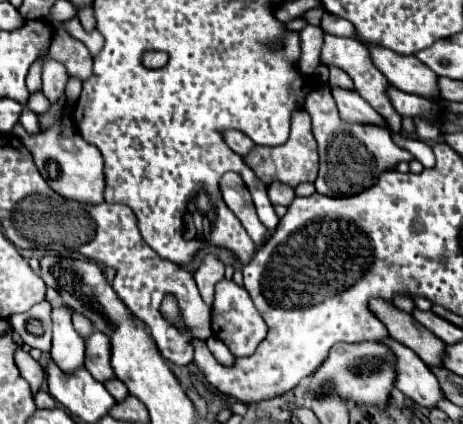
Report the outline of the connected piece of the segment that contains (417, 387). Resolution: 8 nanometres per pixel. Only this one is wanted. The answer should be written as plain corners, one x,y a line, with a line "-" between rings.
383,338
381,342
389,344
393,348
393,354
397,354
395,388
407,398
411,398
415,404
433,408
433,404
443,398
443,392
427,364
413,350
393,338

